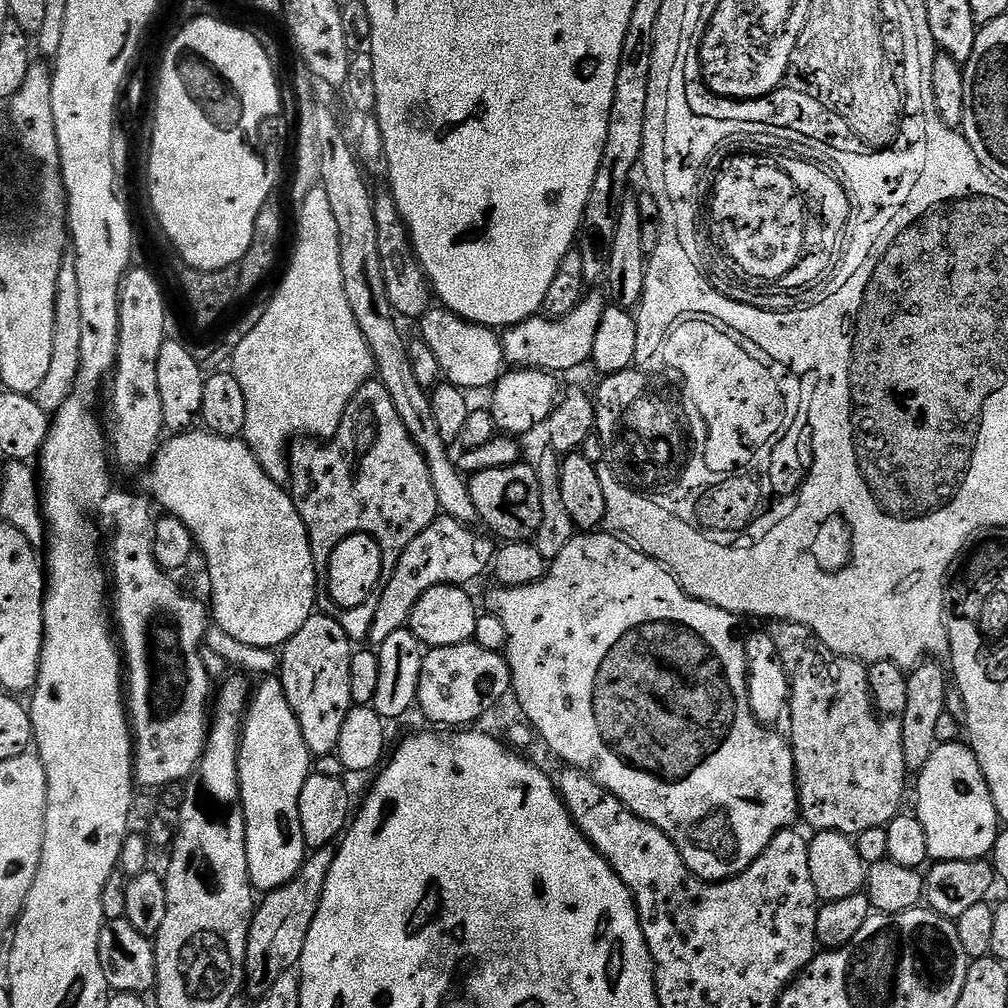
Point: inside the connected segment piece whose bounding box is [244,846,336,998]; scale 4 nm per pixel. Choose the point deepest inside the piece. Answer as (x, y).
(280, 923)

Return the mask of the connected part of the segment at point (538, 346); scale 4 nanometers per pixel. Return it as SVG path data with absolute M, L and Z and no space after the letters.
M589 291L584 299L578 302L578 306L574 306L574 310L570 310L570 314L566 314L566 318L553 320L537 314L532 319L524 320L521 324L516 324L513 328L507 329L502 336L505 365L516 370L532 367L537 372L551 372L553 374L572 372L575 368L582 367L584 363L587 365L592 358L594 338L598 335L598 326L602 323L602 316L606 307L605 297L603 295L600 297L596 292L599 291Z

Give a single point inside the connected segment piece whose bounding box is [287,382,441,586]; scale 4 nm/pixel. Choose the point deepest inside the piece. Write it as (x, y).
(370, 477)

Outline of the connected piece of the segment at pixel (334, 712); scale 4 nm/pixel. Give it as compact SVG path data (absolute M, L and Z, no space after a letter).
M314 614L283 645L278 678L286 698L298 718L302 738L313 757L331 756L342 734L342 722L354 706L351 698L351 660L353 641L336 619L327 614Z

